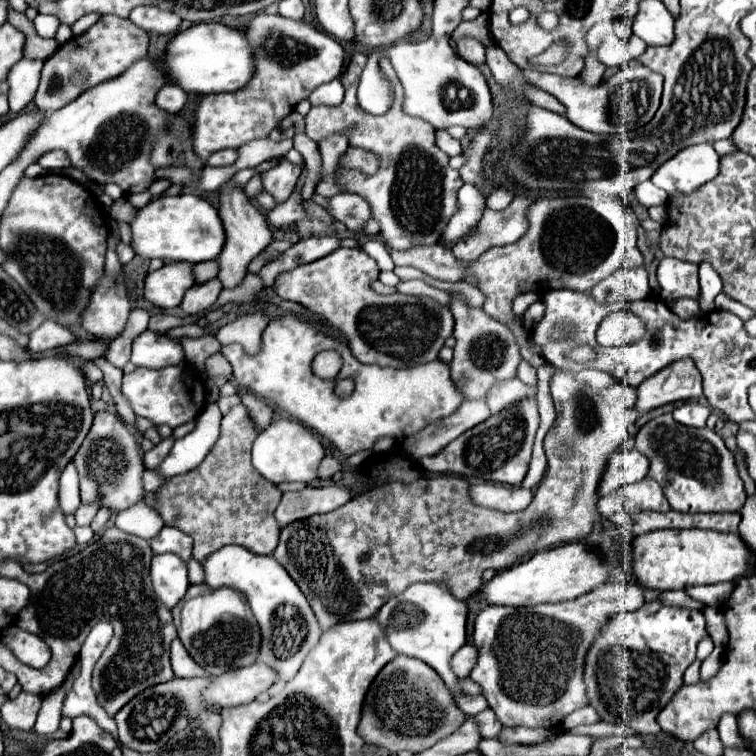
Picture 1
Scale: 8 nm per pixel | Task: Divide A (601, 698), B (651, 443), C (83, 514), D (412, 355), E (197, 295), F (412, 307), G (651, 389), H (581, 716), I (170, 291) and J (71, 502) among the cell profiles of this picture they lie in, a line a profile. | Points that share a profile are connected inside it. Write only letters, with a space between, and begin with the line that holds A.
A
B
C
D F
E
G
H
I
J

